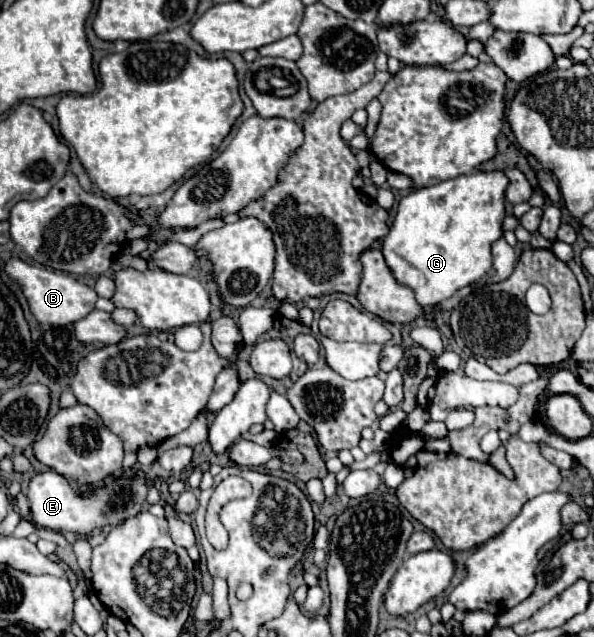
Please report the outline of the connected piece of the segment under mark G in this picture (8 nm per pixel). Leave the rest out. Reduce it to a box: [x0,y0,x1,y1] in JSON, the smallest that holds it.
[382,171,508,309]

